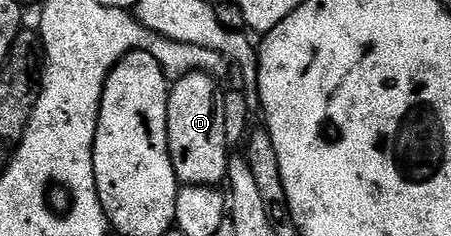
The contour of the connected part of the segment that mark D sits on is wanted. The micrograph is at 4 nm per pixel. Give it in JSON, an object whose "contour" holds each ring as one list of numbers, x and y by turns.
{"contour":[[193,71,178,78,167,94,169,159,180,186,218,186,227,176,229,146,225,139,223,93,207,71]]}

